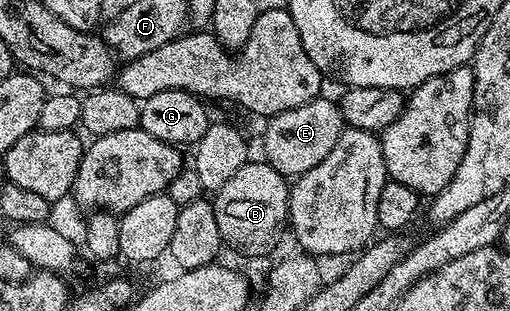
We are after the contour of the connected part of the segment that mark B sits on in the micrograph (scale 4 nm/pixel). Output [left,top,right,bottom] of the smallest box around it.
[213,161,289,255]

